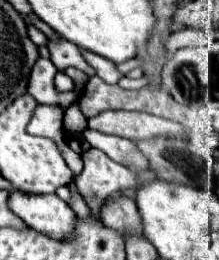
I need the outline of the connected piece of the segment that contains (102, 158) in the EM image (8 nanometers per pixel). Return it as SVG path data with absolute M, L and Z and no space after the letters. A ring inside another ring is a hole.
M88 149L86 153L82 153L82 161L84 169L76 177L76 187L84 195L94 215L100 215L100 207L96 207L96 203L102 203L108 195L120 189L140 187L138 175L134 171L112 161L100 149Z

